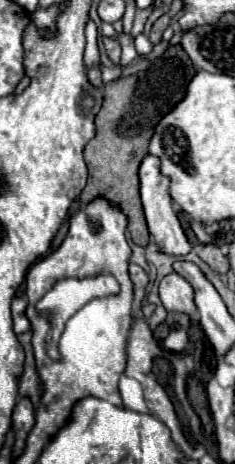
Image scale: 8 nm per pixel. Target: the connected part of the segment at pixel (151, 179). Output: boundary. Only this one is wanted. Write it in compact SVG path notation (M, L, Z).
M146 156L142 166L140 166L140 194L142 194L148 230L154 236L154 242L162 254L186 256L192 250L192 246L190 246L190 242L188 242L188 238L186 238L186 234L176 218L176 212L172 208L172 198L168 194L168 186L170 186L170 180L164 174L160 174L160 160L156 156Z

